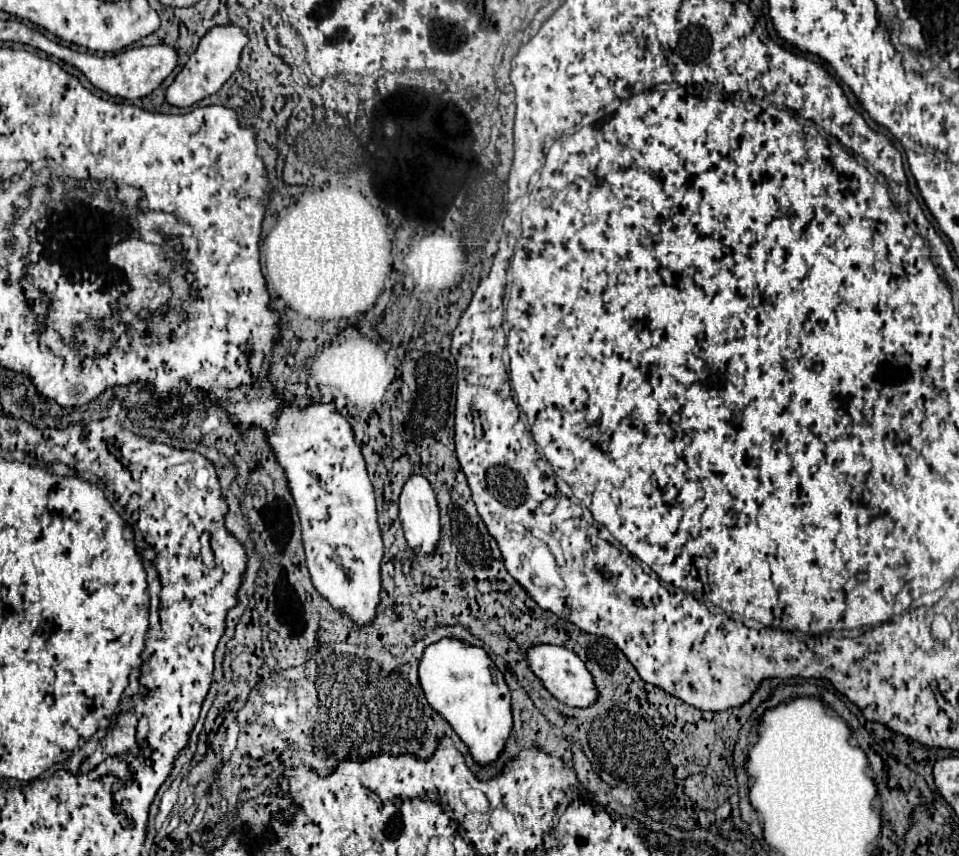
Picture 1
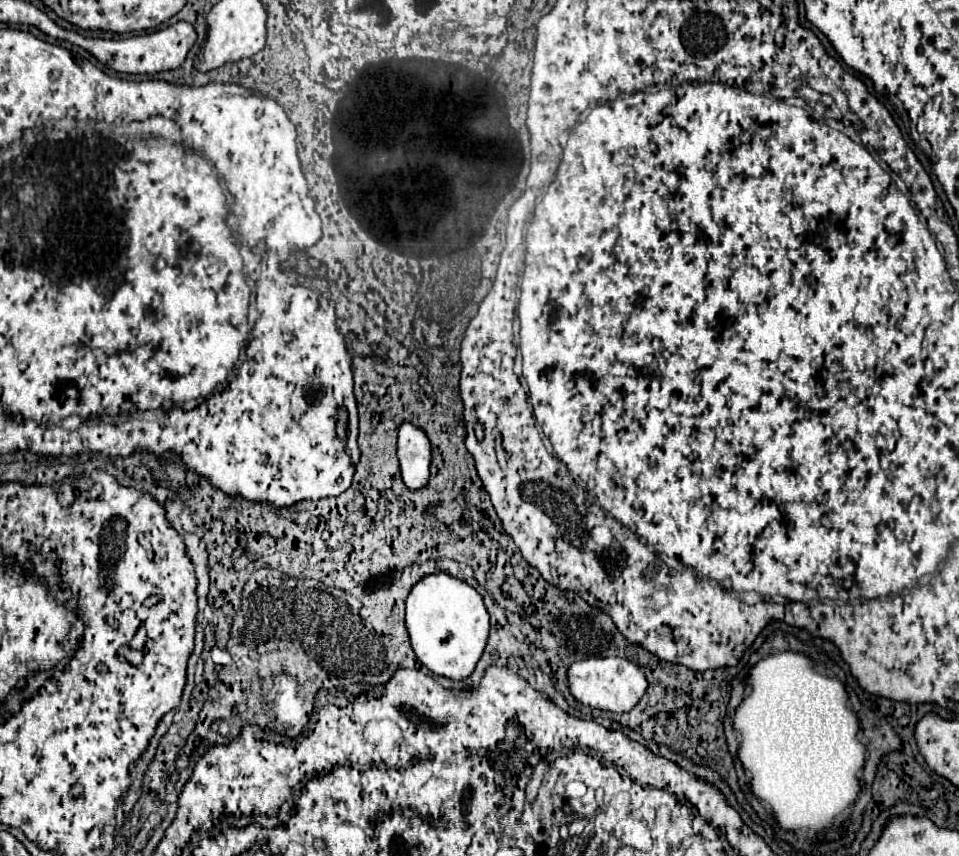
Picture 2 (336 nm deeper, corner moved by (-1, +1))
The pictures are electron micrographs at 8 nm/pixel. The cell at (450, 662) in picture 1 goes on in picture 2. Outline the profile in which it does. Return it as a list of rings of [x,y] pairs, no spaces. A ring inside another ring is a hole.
[[[447,571],[423,575],[415,583],[407,597],[405,623],[417,659],[429,671],[449,679],[473,673],[489,637],[489,613],[481,593]]]

